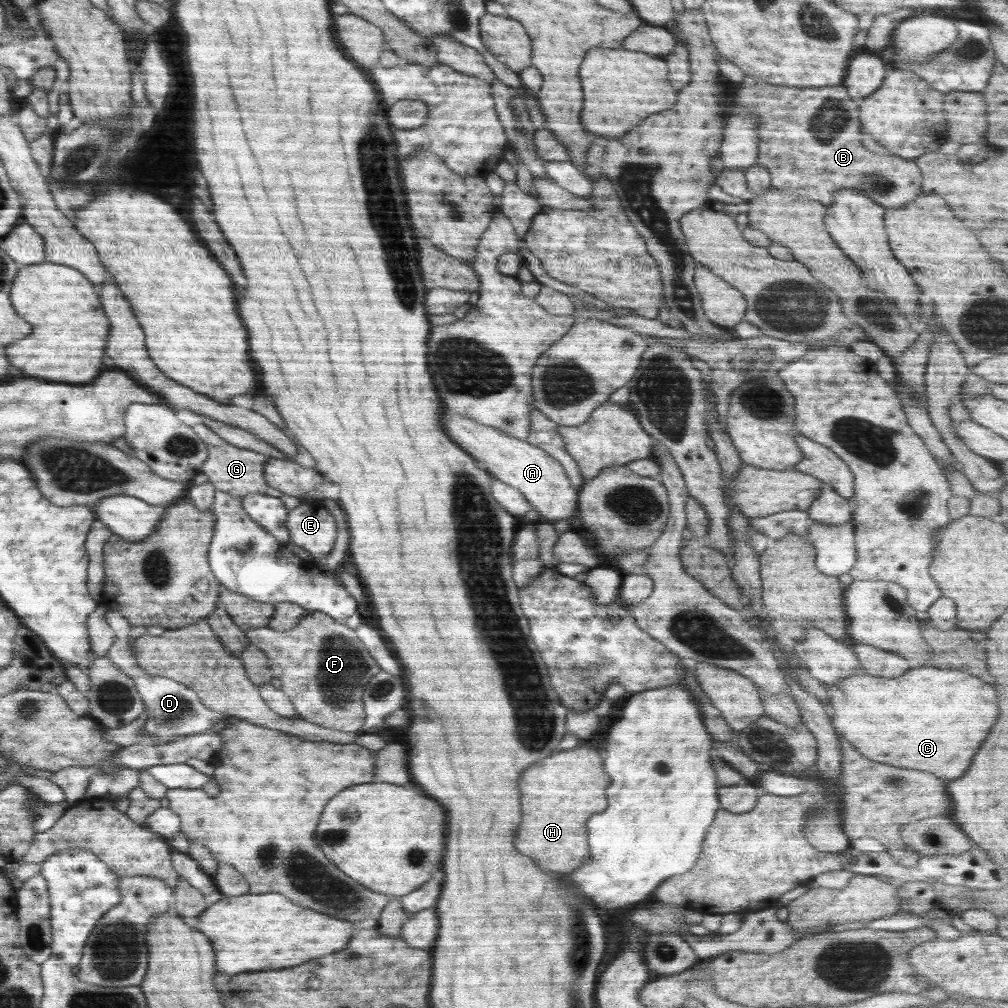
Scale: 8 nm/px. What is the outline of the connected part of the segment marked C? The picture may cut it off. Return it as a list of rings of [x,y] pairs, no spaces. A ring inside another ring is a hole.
[[[924,666],[924,668],[914,668],[910,672],[906,672],[904,676],[900,678],[878,678],[878,676],[868,676],[868,674],[854,674],[854,676],[848,676],[844,680],[840,680],[838,684],[828,684],[824,686],[826,694],[828,694],[827,702],[830,702],[826,706],[826,714],[831,719],[831,725],[838,730],[837,733],[842,734],[844,740],[848,740],[850,744],[856,746],[856,750],[870,758],[870,760],[876,760],[876,762],[888,762],[892,766],[900,766],[900,768],[914,768],[914,770],[926,770],[926,772],[932,772],[934,776],[940,776],[940,778],[960,778],[964,774],[964,770],[968,770],[968,766],[972,764],[972,756],[976,754],[978,746],[982,744],[982,740],[988,736],[988,730],[990,726],[994,724],[994,720],[998,718],[998,694],[994,690],[994,686],[990,684],[984,684],[982,680],[978,678],[972,678],[968,676],[966,672],[962,670],[944,670],[944,668],[934,668],[934,666]]]

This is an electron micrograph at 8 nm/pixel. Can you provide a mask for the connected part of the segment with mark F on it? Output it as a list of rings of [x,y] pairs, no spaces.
[[[311,611],[304,614],[290,630],[277,631],[270,626],[263,626],[246,628],[245,631],[249,642],[265,651],[273,677],[281,680],[281,689],[288,695],[300,719],[340,732],[361,731],[365,719],[363,692],[370,679],[376,676],[381,668],[366,652],[364,644],[356,638],[354,629],[336,622],[327,614]]]

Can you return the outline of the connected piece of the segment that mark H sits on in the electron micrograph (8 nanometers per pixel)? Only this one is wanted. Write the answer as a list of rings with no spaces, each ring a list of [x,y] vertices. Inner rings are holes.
[[[580,746],[574,750],[556,752],[520,774],[518,786],[522,792],[522,822],[516,832],[514,848],[530,856],[540,868],[568,874],[591,859],[586,842],[586,820],[606,808],[604,788],[610,784],[602,768],[602,754],[598,750]]]

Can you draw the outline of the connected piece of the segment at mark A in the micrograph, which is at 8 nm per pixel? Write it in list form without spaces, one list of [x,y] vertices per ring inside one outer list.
[[[444,410],[442,424],[447,435],[460,448],[486,464],[487,471],[494,478],[516,487],[539,514],[539,522],[555,523],[569,520],[577,510],[577,490],[572,486],[565,468],[554,457],[540,447],[526,440],[508,436],[491,426],[482,426],[471,418]]]

